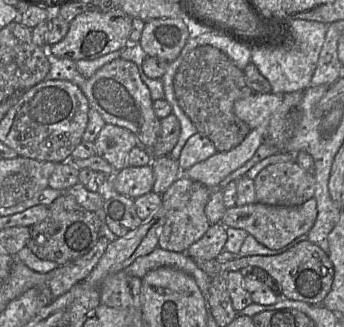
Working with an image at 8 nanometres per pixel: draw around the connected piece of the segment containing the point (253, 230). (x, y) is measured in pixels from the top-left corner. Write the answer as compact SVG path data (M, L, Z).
M310 198L299 206L283 207L254 202L244 206L227 208L221 219L225 227L243 229L252 235L260 244L269 249L279 249L294 239L307 235L316 221L316 199Z

